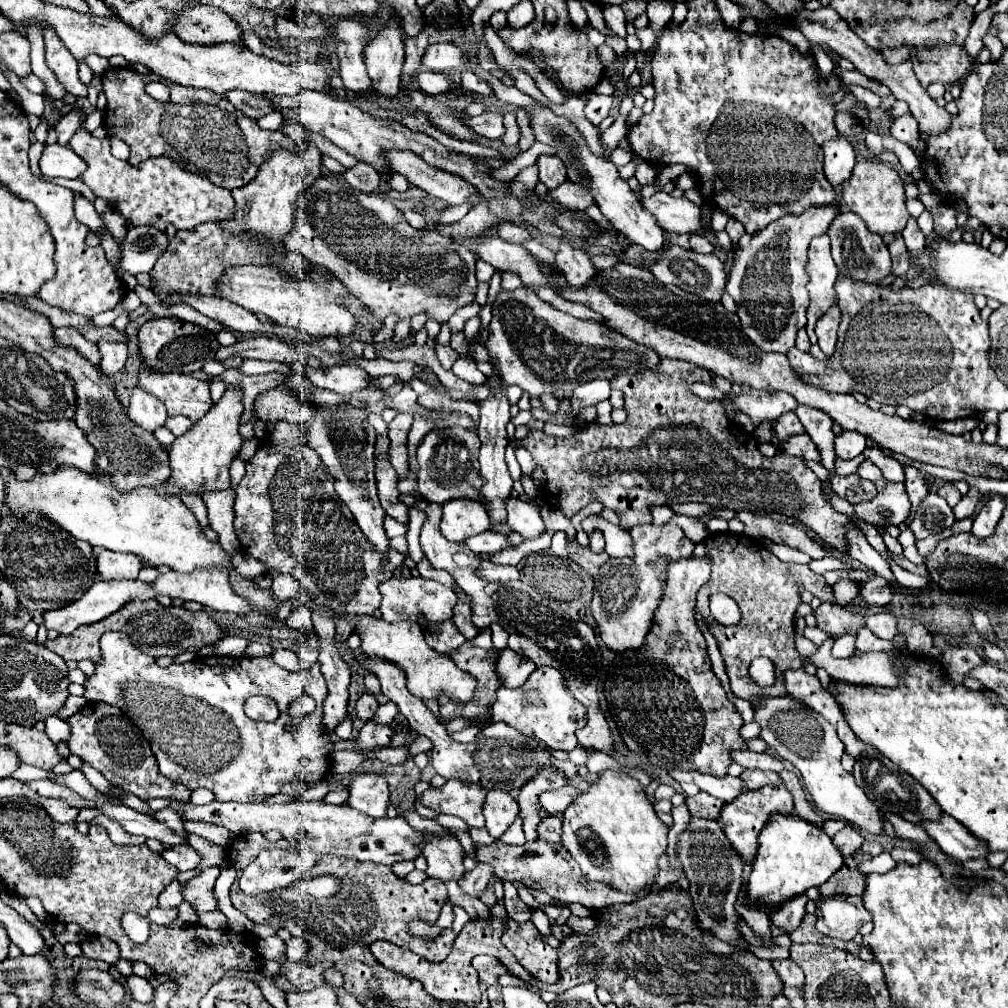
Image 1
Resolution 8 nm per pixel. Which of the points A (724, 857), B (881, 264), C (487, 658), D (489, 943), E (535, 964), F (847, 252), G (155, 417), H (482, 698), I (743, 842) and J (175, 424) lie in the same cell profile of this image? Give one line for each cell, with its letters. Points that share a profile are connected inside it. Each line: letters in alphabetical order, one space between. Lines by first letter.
A
B F
C H
D
E
G
I
J

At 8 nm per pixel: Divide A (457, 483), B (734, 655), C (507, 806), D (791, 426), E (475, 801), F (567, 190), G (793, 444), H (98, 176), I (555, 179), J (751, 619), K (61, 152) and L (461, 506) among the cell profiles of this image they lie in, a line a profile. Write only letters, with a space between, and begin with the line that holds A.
A
B J
C
D
E
F
G
H
I
K
L

